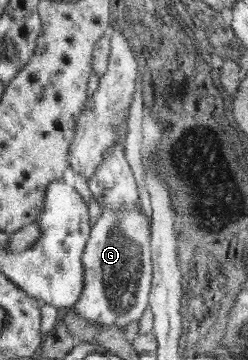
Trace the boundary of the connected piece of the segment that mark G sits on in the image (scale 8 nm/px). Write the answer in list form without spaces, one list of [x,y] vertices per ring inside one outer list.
[[[135,205],[120,213],[106,207],[101,210],[84,252],[85,289],[71,310],[82,320],[104,329],[112,325],[124,329],[132,321],[138,321],[149,304],[152,287],[150,223]]]

